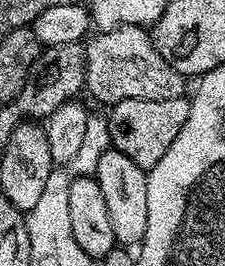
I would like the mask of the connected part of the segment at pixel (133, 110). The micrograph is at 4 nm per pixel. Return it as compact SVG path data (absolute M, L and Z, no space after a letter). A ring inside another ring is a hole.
M190 98L170 99L169 101L121 101L110 108L107 115L111 147L125 153L133 165L149 169L165 157L169 145L173 145L173 137L181 133L181 125L189 117Z

